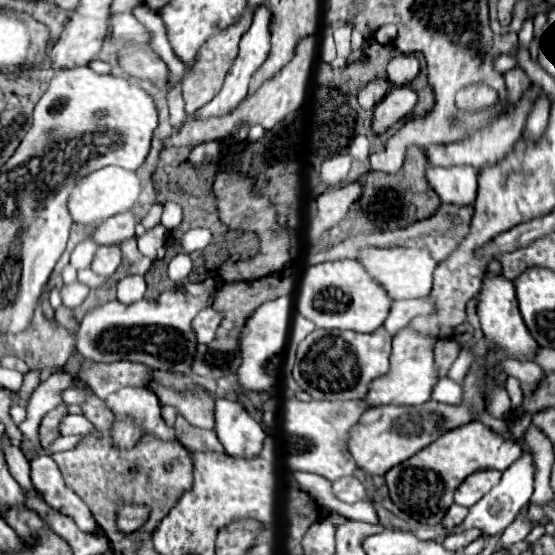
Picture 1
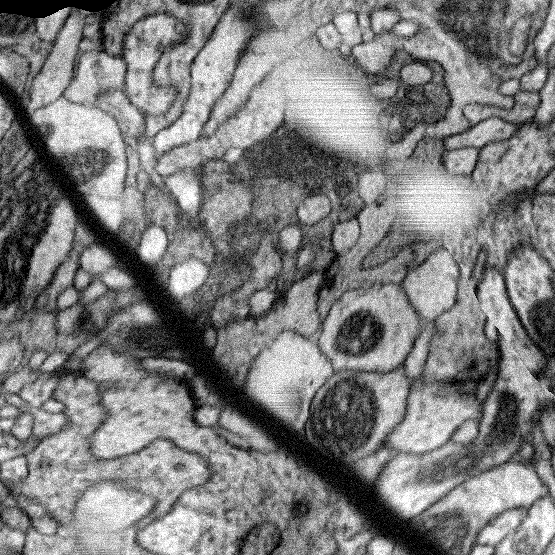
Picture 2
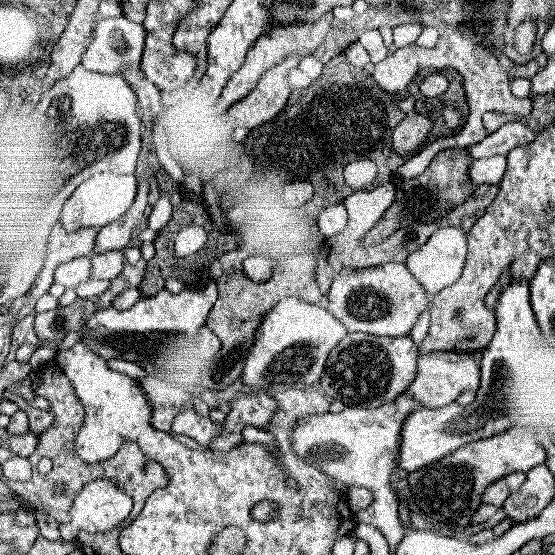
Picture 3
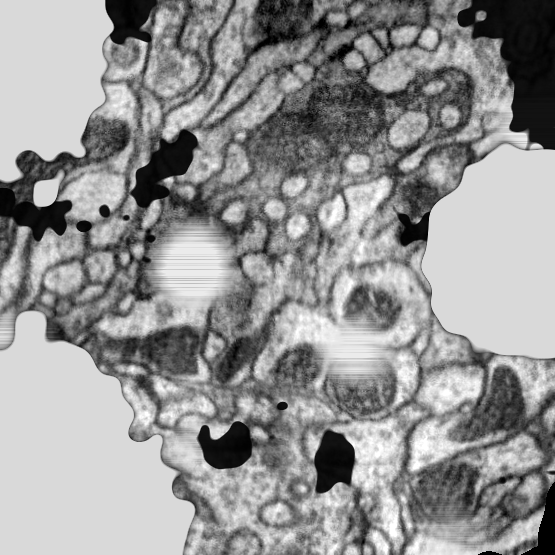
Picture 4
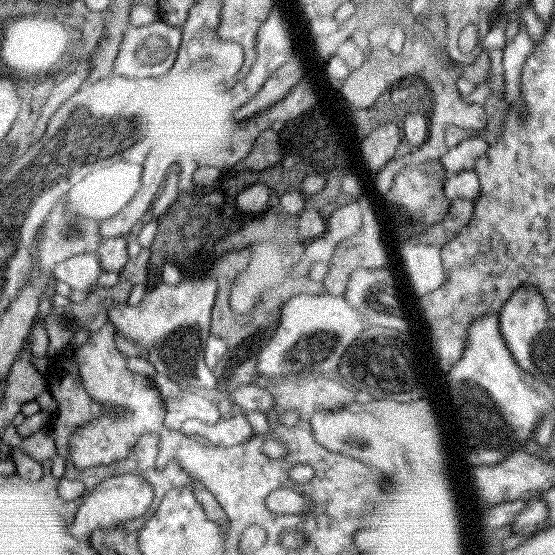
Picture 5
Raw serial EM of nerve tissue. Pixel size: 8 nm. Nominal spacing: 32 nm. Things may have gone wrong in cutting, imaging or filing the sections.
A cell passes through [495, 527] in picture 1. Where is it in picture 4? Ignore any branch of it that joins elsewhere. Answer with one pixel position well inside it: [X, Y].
[522, 501]

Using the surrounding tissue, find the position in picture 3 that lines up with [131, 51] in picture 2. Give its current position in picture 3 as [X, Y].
[149, 19]

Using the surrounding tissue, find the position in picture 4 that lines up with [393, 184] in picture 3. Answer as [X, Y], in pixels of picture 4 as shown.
[390, 175]

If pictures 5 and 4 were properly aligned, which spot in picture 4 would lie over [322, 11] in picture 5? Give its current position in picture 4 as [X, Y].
[337, 3]

